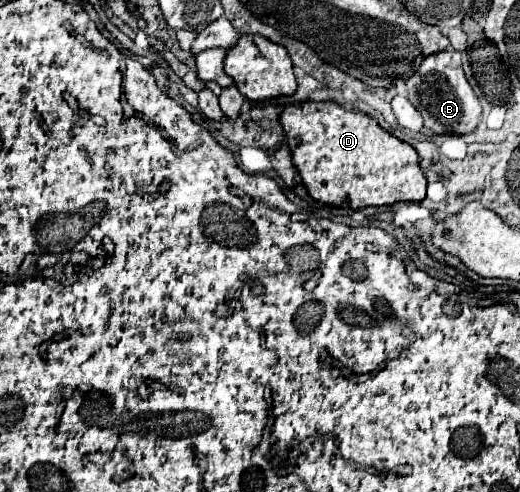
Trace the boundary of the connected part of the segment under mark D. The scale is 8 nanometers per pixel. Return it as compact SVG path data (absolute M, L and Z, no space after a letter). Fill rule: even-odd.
M303 102L287 106L281 112L281 124L291 148L293 162L303 178L303 184L311 198L325 202L329 206L341 206L341 208L367 208L367 206L385 206L395 202L421 202L425 198L427 178L419 166L419 156L413 146L407 142L397 140L393 134L379 128L379 124L363 114L363 112L351 112L343 106L337 106L333 102Z

